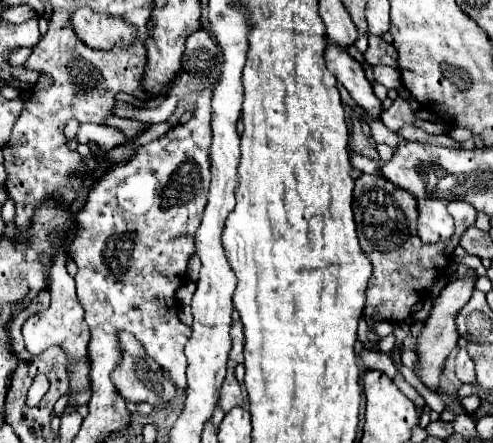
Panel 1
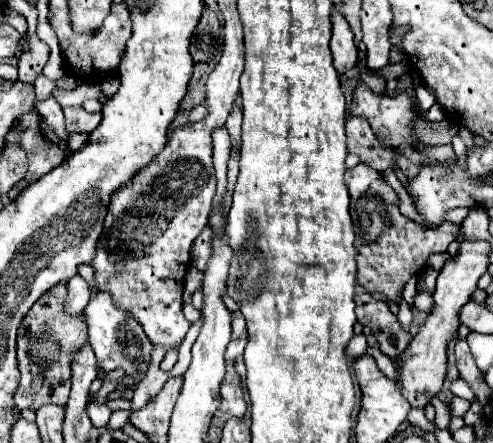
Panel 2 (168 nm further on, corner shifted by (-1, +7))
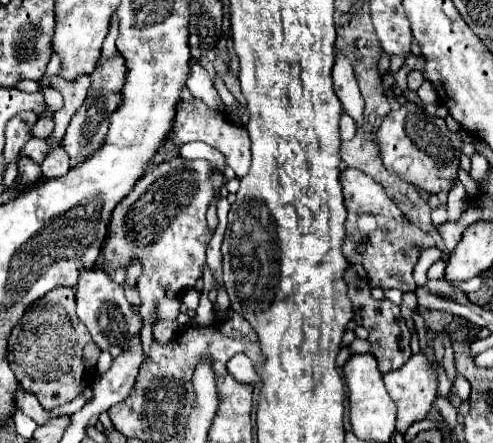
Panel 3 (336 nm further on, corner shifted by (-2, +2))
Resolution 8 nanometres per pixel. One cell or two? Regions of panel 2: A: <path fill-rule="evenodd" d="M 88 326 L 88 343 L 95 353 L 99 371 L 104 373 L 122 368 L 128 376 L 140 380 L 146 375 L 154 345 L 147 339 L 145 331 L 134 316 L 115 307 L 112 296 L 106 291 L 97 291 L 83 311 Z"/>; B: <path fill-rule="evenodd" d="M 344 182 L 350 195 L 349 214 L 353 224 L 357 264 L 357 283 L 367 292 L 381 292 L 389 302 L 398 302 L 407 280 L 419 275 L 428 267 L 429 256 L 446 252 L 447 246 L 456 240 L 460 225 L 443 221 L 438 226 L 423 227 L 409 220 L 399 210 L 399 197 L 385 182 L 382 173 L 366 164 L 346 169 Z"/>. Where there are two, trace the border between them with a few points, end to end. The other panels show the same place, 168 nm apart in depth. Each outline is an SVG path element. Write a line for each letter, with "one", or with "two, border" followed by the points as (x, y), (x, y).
A: one
B: one

